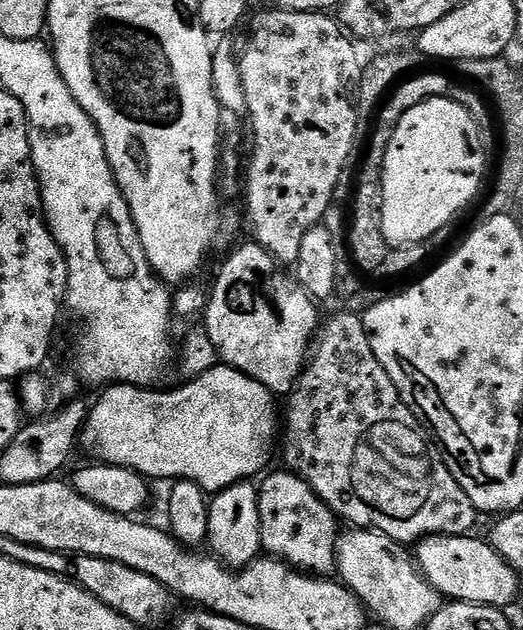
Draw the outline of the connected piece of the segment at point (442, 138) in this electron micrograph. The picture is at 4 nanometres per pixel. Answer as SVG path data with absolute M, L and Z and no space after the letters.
M432 98L423 104L415 104L415 108L411 108L411 112L407 112L407 116L403 116L403 120L399 120L399 124L393 130L391 136L391 144L387 144L387 156L383 164L383 180L381 187L383 188L383 236L387 236L390 247L410 246L413 242L426 242L435 232L445 230L448 222L472 200L477 194L477 189L481 186L481 177L485 174L485 142L481 129L477 127L477 121L471 116L471 112L467 112L467 108L463 108L463 104L455 104L455 100L450 98Z

